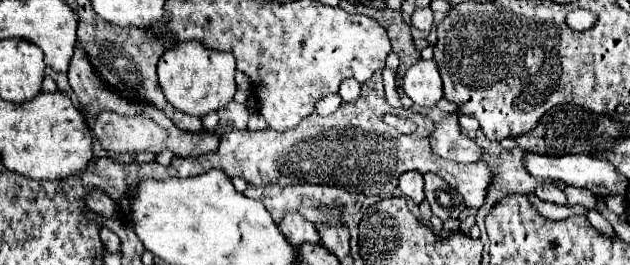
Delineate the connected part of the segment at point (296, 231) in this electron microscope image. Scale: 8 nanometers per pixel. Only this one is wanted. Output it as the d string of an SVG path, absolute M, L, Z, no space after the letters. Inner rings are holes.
M286 213L280 221L280 231L296 247L302 243L320 243L320 237L314 225L308 219L304 219L300 213Z

